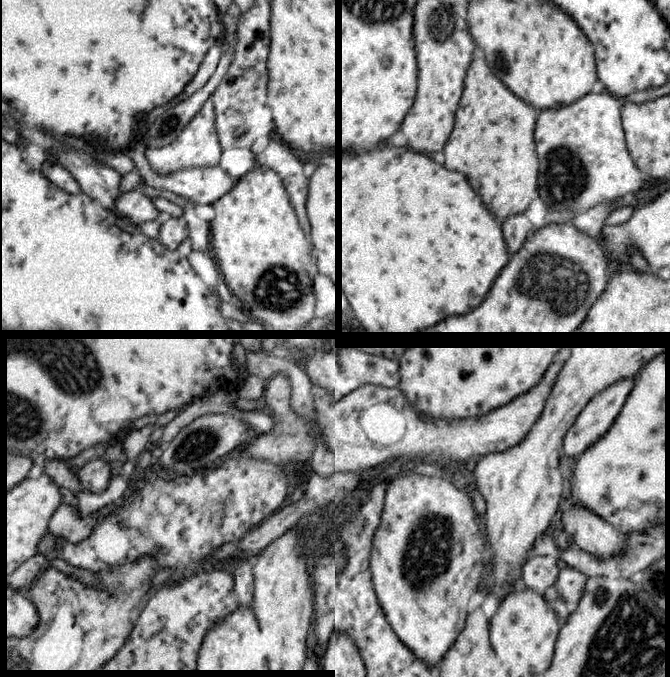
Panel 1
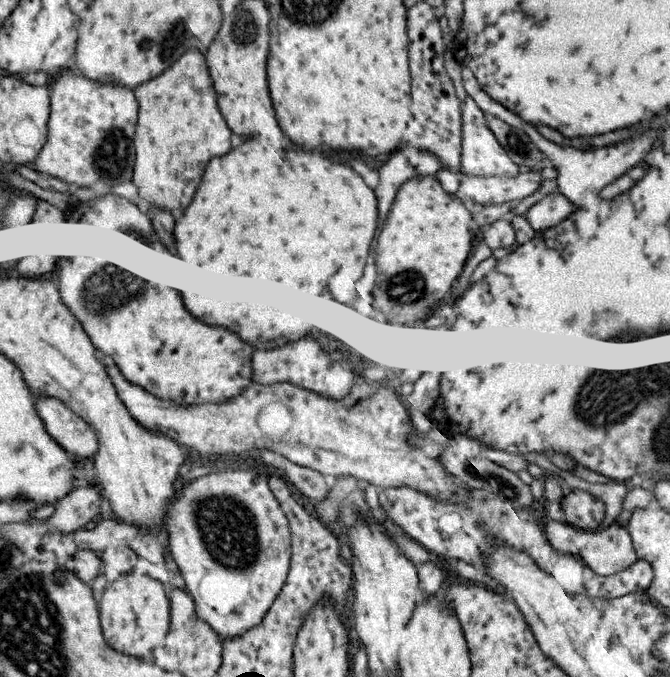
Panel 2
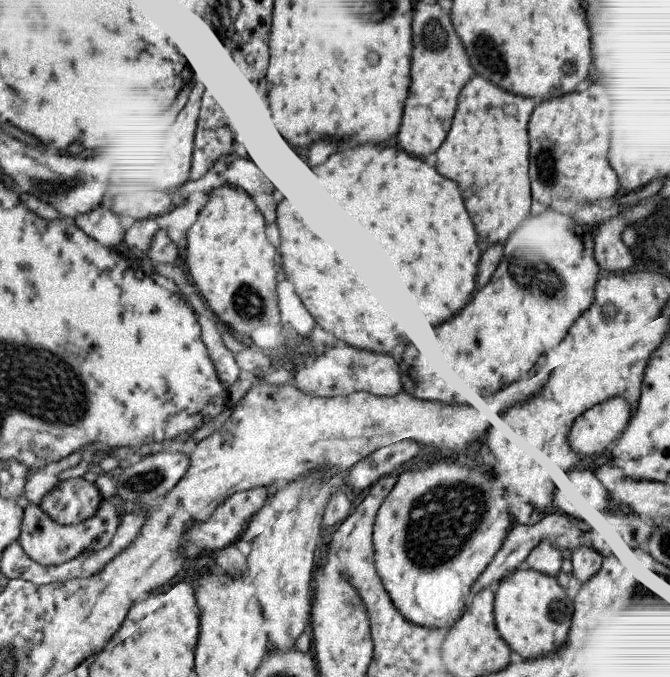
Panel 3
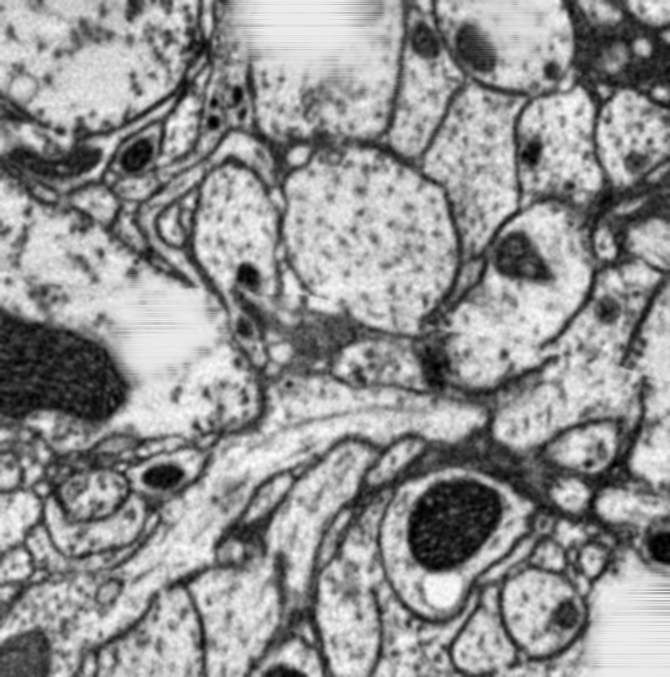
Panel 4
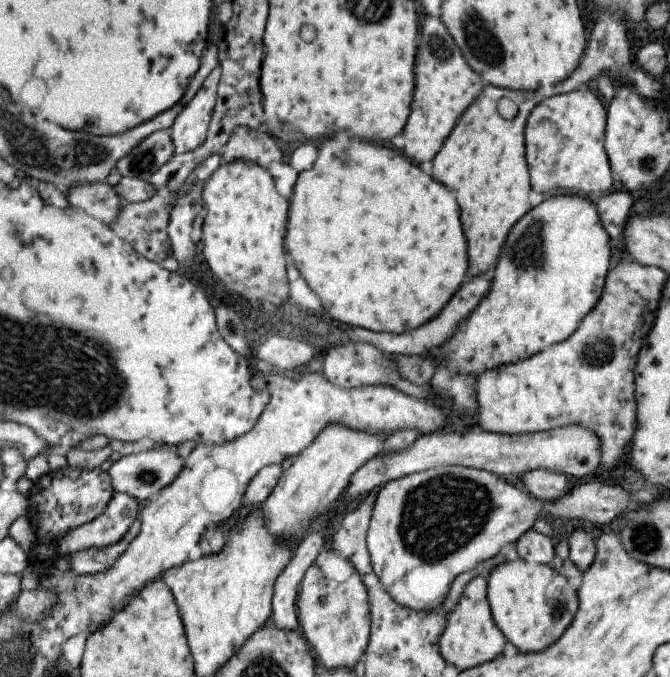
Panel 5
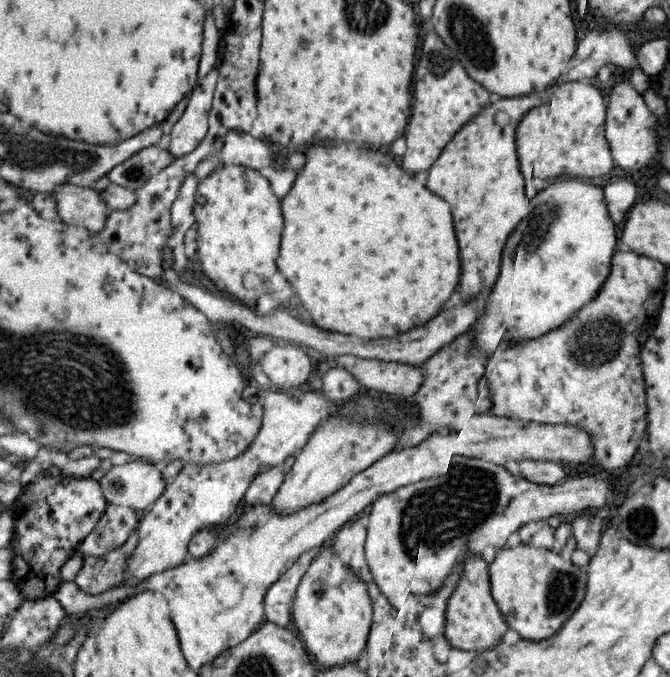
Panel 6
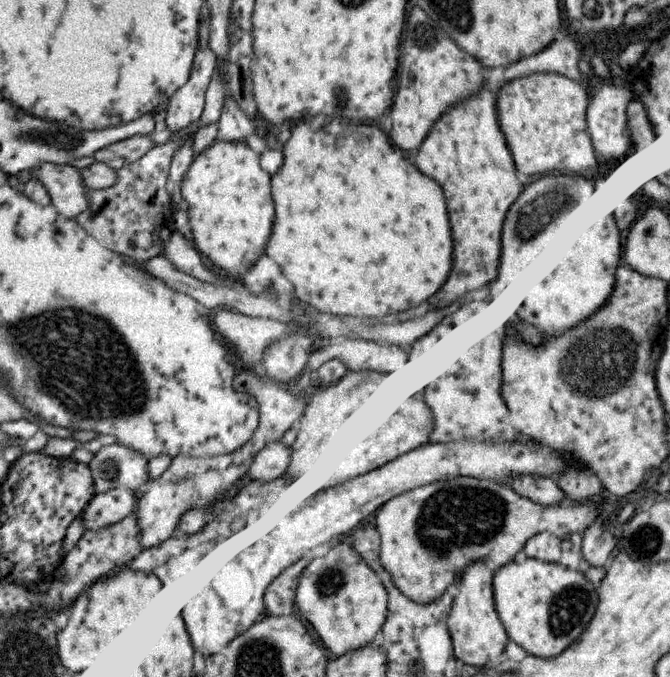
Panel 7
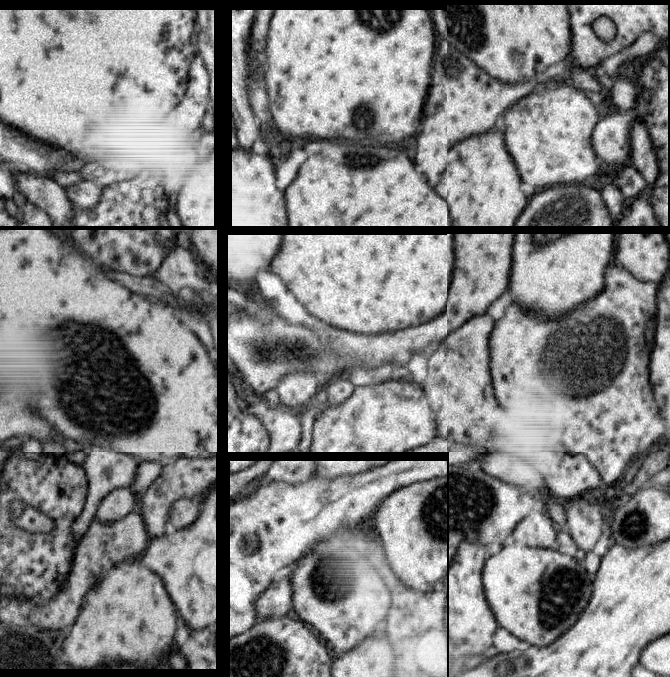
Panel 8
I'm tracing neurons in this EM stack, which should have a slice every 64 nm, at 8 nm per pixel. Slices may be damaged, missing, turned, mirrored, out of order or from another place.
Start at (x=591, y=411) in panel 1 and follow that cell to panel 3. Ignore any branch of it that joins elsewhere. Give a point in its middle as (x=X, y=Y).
(x=597, y=428)

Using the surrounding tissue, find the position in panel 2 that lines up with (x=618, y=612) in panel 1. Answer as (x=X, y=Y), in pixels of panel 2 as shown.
(x=40, y=596)

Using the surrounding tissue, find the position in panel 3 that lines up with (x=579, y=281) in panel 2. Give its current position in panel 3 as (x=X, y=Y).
(x=80, y=301)

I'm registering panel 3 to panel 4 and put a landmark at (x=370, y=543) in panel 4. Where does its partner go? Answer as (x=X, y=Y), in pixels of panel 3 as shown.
(x=362, y=540)

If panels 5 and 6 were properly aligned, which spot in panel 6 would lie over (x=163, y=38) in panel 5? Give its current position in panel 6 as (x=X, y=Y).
(x=160, y=47)

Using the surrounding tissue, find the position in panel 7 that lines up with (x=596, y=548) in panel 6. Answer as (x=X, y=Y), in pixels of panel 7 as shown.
(x=604, y=569)

